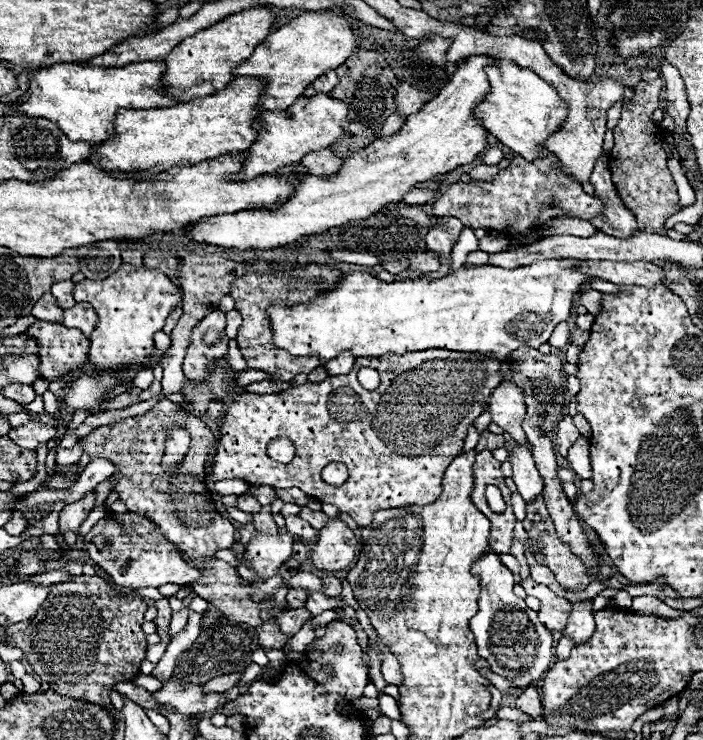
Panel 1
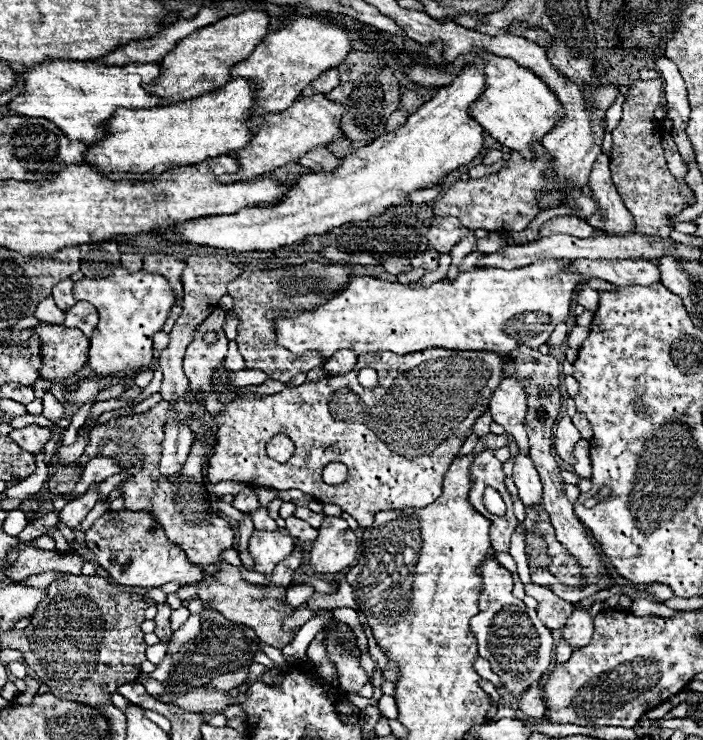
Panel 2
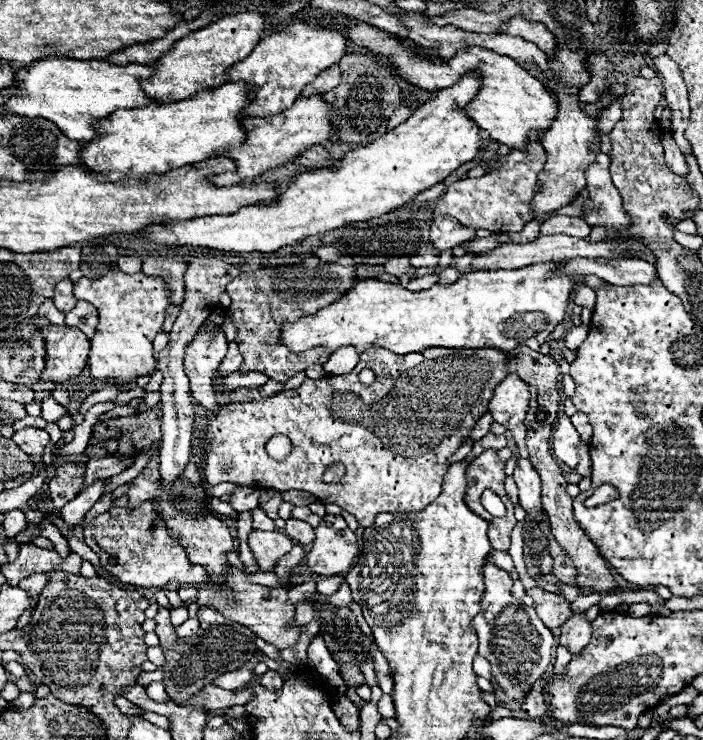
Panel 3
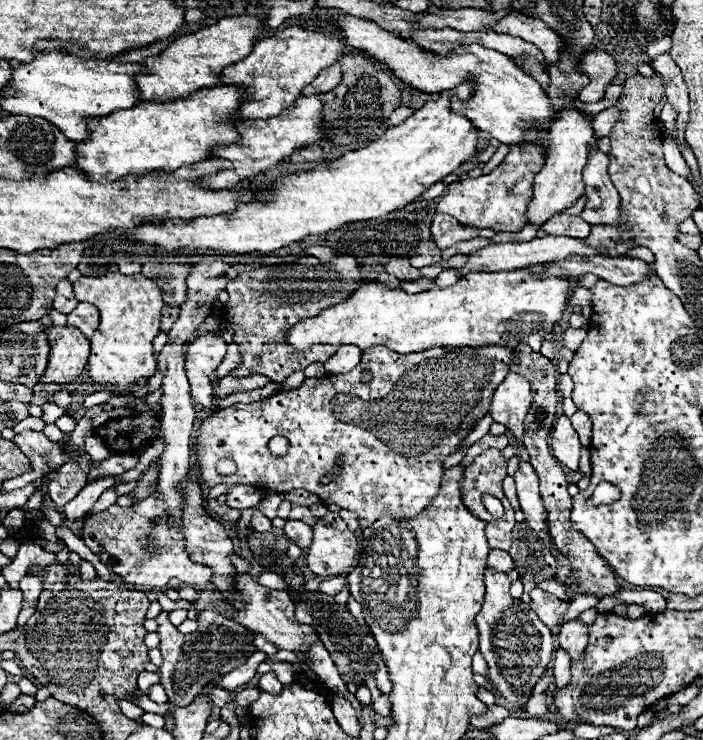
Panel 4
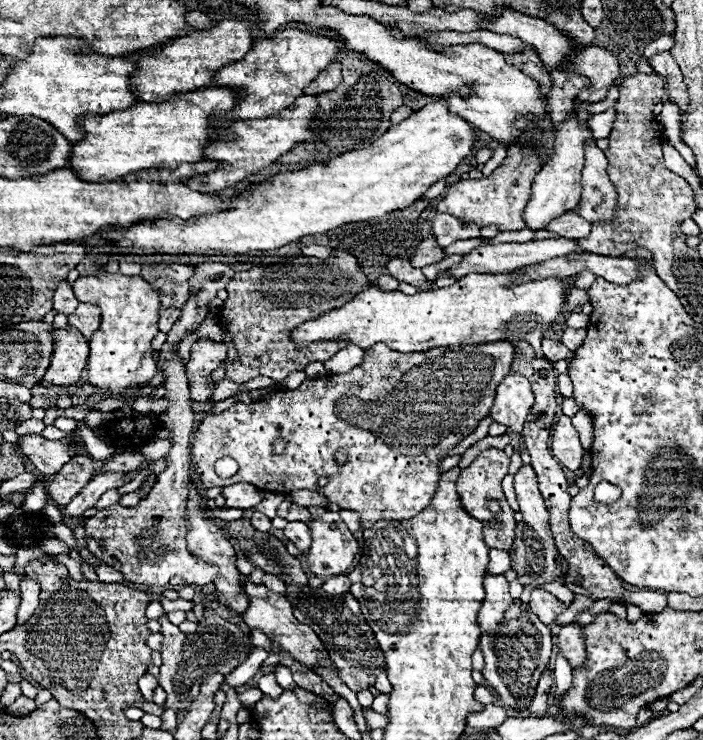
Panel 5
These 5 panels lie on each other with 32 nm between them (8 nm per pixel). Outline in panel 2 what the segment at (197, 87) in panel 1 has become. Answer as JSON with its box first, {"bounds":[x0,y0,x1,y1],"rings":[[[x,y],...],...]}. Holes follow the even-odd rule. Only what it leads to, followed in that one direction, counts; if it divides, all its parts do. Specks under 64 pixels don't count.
{"bounds":[150,10,270,102],"rings":[[[246,10],[234,16],[226,16],[216,24],[210,24],[204,30],[194,32],[192,36],[180,40],[170,54],[162,60],[160,78],[152,84],[150,92],[162,96],[170,102],[190,100],[208,92],[222,88],[230,82],[230,68],[248,58],[256,44],[264,40],[270,26],[270,14],[264,10]]]}

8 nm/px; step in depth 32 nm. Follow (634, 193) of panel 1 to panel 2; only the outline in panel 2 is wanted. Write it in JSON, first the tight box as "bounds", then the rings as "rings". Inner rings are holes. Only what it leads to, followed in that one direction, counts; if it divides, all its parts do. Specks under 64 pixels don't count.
{"bounds":[610,78,686,238],"rings":[[[660,78],[636,80],[628,88],[630,88],[630,96],[624,100],[622,120],[612,130],[612,138],[614,138],[614,146],[610,154],[612,180],[626,208],[634,216],[636,222],[634,232],[668,238],[672,230],[668,226],[668,220],[680,214],[686,208],[686,204],[682,202],[678,184],[666,166],[664,148],[662,148],[662,128],[656,128],[656,120],[654,120],[654,110],[660,106],[662,100],[660,96],[662,80]]]}

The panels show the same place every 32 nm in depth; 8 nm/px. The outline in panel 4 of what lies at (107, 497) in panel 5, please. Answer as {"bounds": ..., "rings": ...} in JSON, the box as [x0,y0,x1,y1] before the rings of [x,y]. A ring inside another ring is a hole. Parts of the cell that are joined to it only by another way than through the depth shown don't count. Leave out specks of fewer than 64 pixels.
{"bounds":[86,490,116,520],"rings":[[[106,490],[100,498],[98,498],[98,502],[94,504],[94,508],[92,508],[92,512],[86,516],[86,520],[88,518],[92,518],[92,514],[96,514],[96,512],[104,512],[104,508],[108,508],[108,506],[112,506],[114,502],[116,502],[116,492],[114,490]]]}

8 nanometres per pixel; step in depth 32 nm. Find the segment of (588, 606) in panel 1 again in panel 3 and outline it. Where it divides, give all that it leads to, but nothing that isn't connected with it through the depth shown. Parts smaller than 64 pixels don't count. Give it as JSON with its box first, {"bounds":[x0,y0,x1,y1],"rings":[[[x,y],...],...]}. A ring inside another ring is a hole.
{"bounds":[560,612,592,654],"rings":[[[578,612],[572,618],[568,618],[568,622],[562,626],[560,644],[568,646],[570,652],[576,654],[584,648],[584,644],[588,644],[590,636],[592,636],[592,624],[586,620],[584,612]]]}

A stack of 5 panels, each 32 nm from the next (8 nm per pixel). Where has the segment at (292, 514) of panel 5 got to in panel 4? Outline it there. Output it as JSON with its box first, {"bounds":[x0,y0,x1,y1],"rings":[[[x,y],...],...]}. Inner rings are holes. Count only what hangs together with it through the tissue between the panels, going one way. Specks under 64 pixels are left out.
{"bounds":[290,506,316,524],"rings":[[[292,506],[290,520],[302,520],[306,524],[314,524],[316,522],[316,516],[312,516],[312,512],[306,506]]]}

